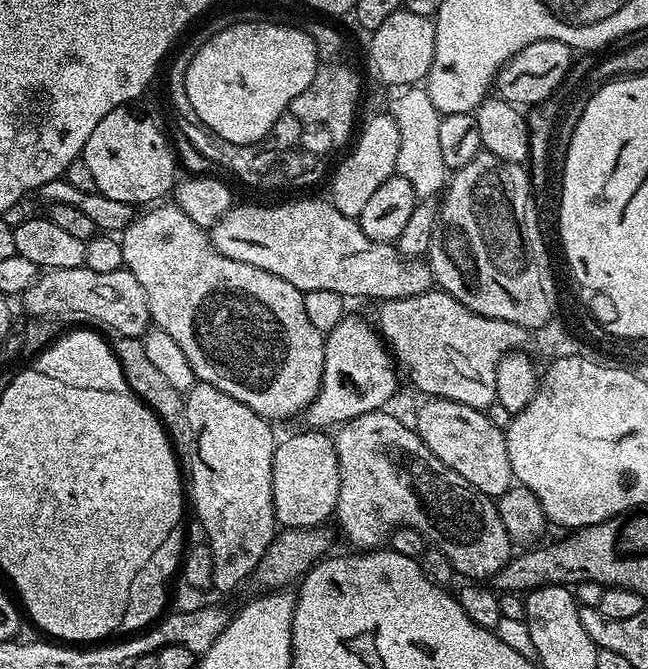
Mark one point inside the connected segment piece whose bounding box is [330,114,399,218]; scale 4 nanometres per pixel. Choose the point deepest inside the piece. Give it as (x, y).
(373, 159)

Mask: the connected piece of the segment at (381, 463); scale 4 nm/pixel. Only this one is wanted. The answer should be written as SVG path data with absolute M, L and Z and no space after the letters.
M382 411L367 412L358 418L346 421L345 424L339 425L334 432L334 443L336 453L338 454L340 466L340 489L338 490L338 502L336 503L336 511L334 513L335 523L340 523L340 528L344 531L344 536L353 544L356 550L376 550L381 547L380 544L388 536L391 528L417 528L422 535L428 539L427 543L433 548L442 550L442 554L446 554L446 558L450 558L450 562L456 567L457 573L461 577L467 578L472 582L488 582L492 576L502 570L502 566L506 566L506 562L511 560L514 555L514 542L510 538L510 534L506 530L506 526L502 526L502 518L496 509L496 500L488 497L487 491L479 492L474 490L474 486L470 486L470 482L466 482L466 478L462 478L458 474L454 474L454 470L450 470L450 466L446 466L446 462L442 462L434 454L430 454L430 450L422 442L422 438L416 433L415 427L408 427L392 418L389 414Z

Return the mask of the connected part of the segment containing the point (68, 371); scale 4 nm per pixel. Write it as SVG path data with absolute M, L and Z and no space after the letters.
M74 328L74 331L61 333L43 351L37 353L24 367L24 372L32 372L34 378L47 378L56 381L67 392L78 394L118 393L128 396L132 402L135 395L126 382L125 372L112 350L111 343L99 331L92 328Z

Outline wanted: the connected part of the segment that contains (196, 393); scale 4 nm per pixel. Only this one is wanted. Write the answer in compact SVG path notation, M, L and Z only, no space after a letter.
M209 383L194 384L185 395L185 404L186 418L194 437L192 453L188 454L189 464L186 464L191 482L188 484L190 508L196 511L208 535L206 543L214 558L212 588L232 592L247 576L249 579L255 573L258 562L262 562L262 554L266 554L278 534L273 498L273 452L278 438L274 436L273 425L264 417Z

